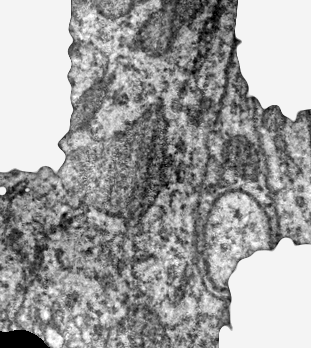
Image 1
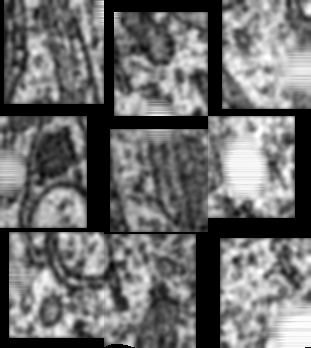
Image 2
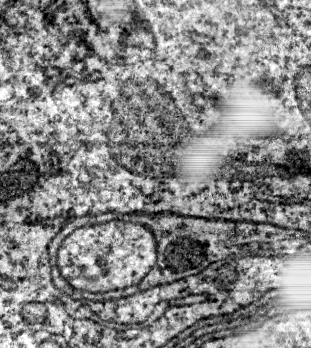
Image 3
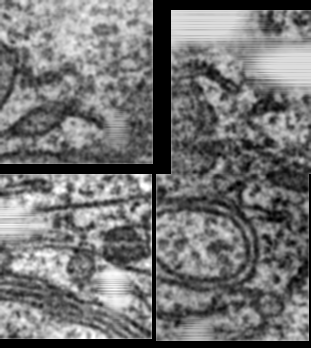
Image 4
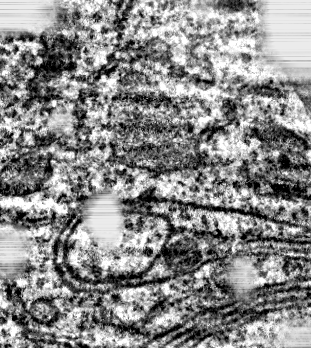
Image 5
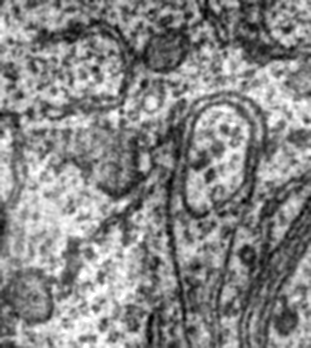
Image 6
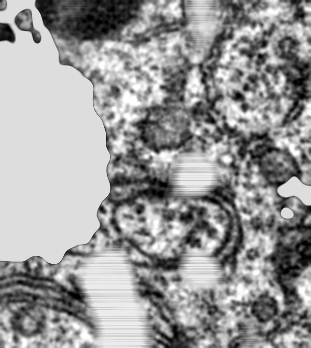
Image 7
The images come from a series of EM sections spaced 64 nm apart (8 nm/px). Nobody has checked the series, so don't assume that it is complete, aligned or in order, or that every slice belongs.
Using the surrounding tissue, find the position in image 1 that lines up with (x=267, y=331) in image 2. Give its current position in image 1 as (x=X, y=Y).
(x=59, y=328)

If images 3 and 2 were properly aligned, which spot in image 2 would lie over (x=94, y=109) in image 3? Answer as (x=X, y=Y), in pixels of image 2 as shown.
(x=213, y=208)

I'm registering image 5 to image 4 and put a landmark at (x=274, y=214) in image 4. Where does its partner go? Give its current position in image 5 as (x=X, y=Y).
(x=34, y=221)

